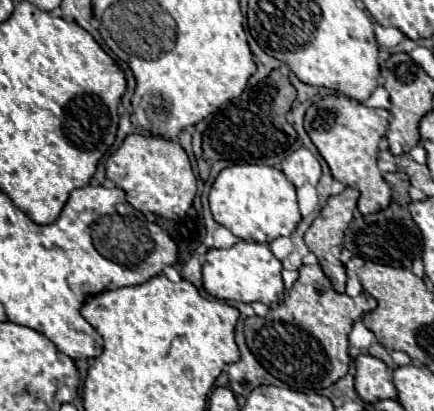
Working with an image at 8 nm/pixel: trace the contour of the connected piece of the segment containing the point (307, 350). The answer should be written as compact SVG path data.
M318 264L302 266L286 300L272 306L264 318L252 316L244 320L246 344L274 378L300 392L318 392L348 372L348 332L352 330L352 322L376 306L376 300L367 294L351 298L334 292Z

